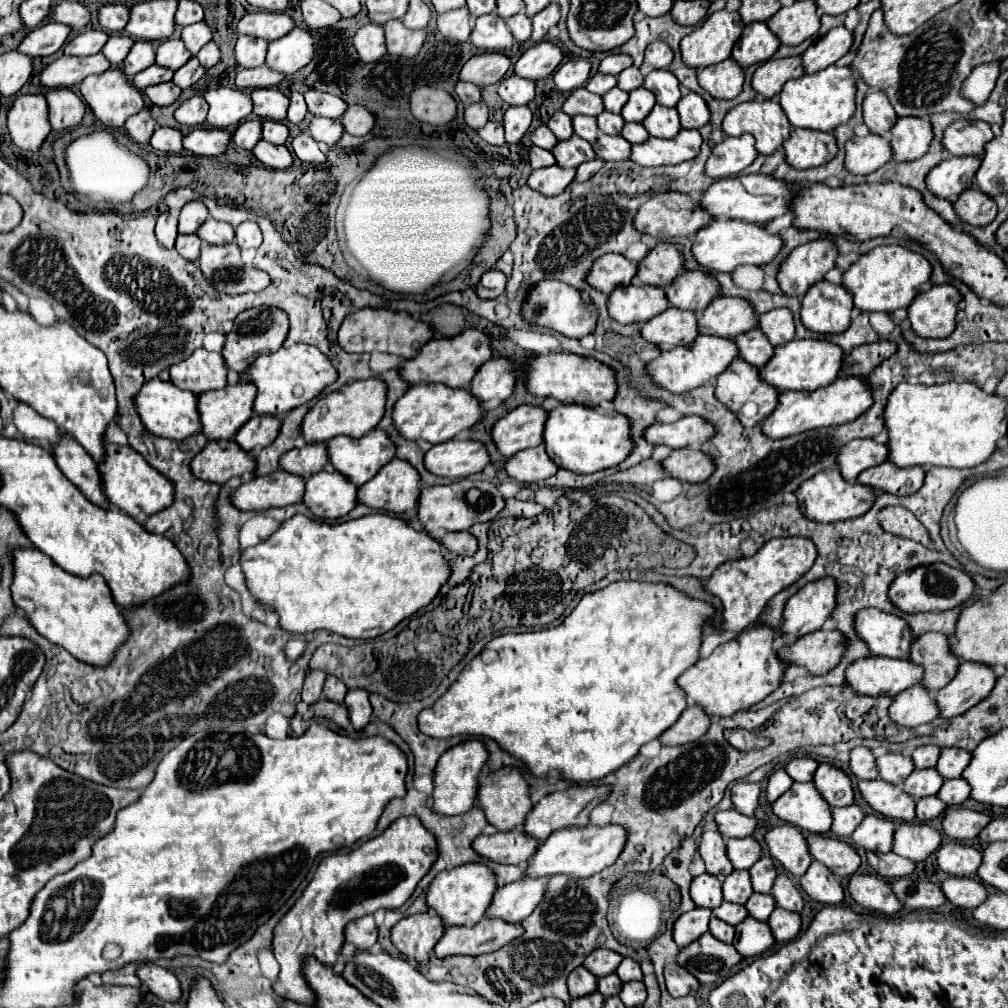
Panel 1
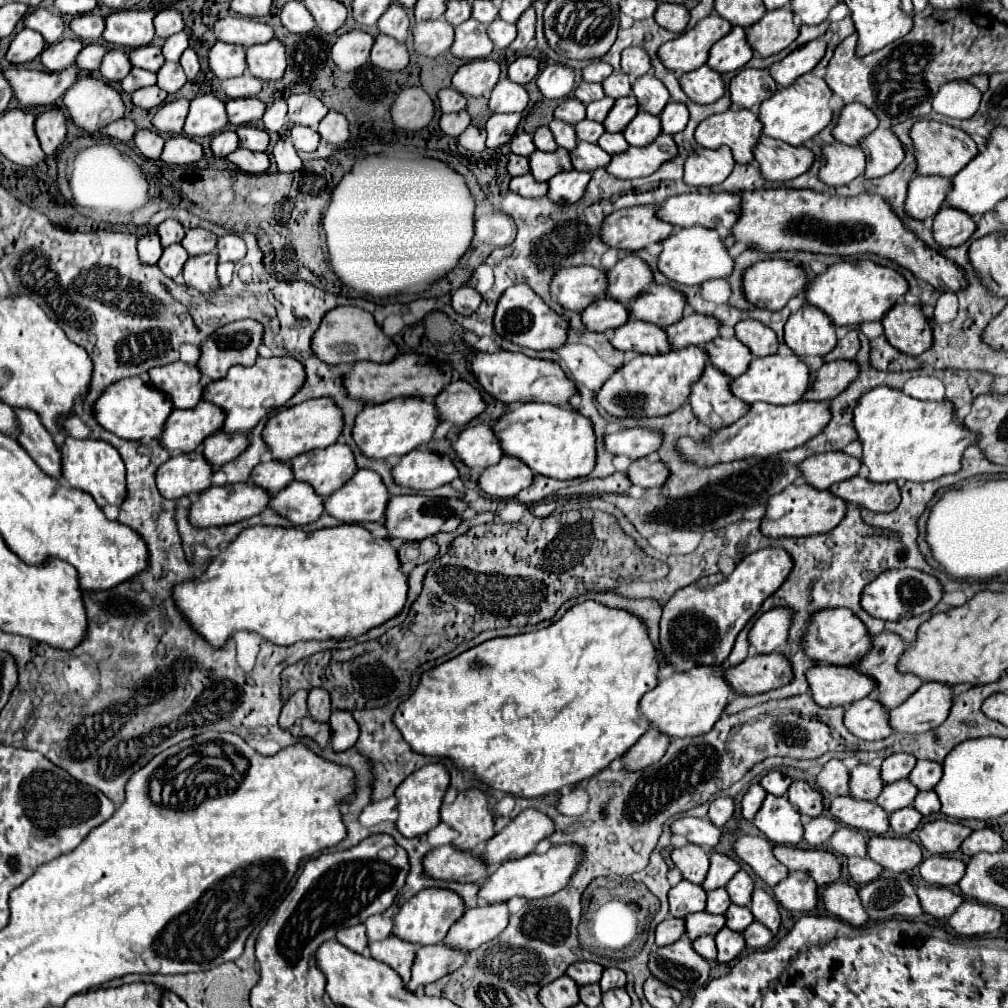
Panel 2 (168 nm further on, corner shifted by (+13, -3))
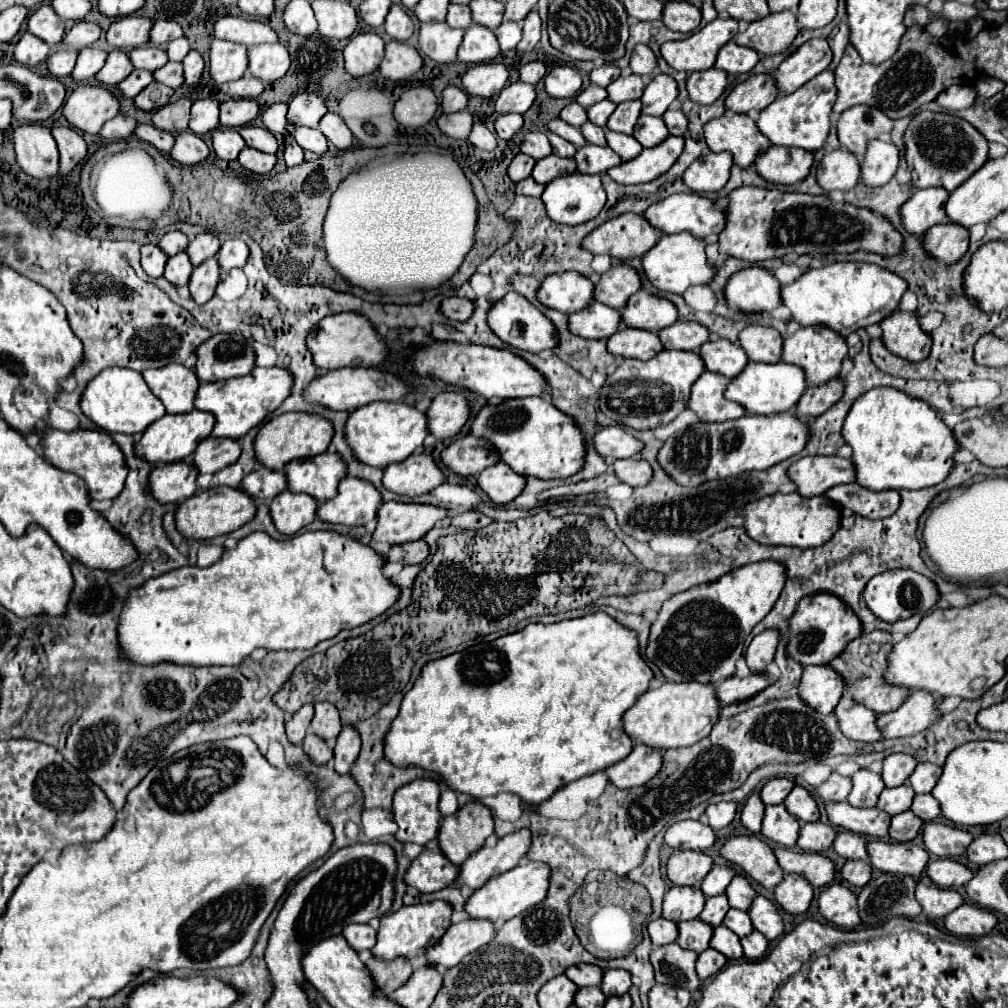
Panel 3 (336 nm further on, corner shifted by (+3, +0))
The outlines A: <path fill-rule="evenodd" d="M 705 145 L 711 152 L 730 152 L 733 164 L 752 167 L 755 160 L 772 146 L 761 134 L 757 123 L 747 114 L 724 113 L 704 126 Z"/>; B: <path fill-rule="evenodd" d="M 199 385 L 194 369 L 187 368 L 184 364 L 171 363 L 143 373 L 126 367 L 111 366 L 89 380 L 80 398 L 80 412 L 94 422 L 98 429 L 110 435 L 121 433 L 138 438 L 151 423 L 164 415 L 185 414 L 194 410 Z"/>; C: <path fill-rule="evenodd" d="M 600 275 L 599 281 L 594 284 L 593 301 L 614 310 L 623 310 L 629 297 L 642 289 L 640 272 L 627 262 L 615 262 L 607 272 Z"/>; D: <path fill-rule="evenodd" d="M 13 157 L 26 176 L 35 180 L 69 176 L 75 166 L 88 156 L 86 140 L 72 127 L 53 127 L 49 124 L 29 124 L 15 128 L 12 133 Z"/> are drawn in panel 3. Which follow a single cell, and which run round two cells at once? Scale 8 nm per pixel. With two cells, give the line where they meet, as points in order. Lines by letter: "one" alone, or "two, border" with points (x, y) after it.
A: one
B: two, border (142, 373), (142, 378), (146, 385), (160, 401), (166, 413)
C: one
D: two, border (51, 126), (50, 132), (58, 151), (57, 173), (59, 175)

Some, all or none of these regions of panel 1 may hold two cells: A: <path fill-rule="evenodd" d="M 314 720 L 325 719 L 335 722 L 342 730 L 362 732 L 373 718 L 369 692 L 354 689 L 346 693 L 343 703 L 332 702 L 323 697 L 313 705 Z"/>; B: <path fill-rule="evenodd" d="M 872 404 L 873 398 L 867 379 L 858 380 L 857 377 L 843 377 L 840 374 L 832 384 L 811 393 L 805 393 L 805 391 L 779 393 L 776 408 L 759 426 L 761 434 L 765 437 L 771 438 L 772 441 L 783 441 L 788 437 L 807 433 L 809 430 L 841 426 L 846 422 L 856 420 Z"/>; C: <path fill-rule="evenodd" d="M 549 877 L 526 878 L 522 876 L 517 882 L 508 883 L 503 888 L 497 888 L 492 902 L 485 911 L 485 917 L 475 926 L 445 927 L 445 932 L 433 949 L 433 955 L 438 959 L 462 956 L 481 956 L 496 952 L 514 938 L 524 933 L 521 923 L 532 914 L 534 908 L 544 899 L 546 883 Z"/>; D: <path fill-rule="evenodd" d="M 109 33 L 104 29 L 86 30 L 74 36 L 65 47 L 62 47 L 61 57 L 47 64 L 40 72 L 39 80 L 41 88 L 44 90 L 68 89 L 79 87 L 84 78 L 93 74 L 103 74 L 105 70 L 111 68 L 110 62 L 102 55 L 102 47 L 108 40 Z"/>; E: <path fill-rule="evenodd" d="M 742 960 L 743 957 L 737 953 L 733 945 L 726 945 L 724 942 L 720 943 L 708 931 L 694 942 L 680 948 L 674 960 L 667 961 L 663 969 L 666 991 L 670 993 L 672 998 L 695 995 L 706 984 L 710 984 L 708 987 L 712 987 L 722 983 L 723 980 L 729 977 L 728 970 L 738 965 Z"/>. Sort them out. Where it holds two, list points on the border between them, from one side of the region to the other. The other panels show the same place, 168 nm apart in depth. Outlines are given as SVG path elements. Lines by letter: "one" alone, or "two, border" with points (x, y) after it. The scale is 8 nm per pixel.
A: two, border (342, 704), (347, 710), (351, 729)
B: one
C: two, border (485, 917), (507, 921), (510, 924), (520, 924)
D: two, border (100, 51), (84, 56), (61, 54)
E: two, border (673, 960), (688, 971), (702, 986)

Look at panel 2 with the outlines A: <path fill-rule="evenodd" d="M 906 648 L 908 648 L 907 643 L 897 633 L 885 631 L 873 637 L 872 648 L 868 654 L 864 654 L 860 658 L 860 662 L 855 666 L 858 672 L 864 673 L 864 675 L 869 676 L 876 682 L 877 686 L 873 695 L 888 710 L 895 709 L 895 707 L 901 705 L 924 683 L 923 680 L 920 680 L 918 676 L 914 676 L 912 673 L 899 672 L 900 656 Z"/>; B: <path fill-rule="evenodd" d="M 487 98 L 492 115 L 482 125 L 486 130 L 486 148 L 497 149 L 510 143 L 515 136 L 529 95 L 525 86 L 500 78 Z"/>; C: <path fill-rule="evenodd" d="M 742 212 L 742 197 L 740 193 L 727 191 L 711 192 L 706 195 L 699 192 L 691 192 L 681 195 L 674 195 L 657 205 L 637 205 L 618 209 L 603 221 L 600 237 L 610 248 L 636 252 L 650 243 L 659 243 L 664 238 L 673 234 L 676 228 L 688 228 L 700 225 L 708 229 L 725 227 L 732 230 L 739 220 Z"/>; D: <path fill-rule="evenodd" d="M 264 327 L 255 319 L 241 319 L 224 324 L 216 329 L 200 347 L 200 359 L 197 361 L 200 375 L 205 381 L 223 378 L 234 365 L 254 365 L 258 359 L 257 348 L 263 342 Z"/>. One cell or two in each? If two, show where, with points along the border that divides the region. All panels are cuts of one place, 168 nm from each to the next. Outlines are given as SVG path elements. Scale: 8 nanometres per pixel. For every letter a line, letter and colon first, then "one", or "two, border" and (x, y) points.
A: one
B: two, border (520, 112), (506, 113), (492, 114)
C: two, border (660, 206), (655, 213), (675, 228)
D: one

